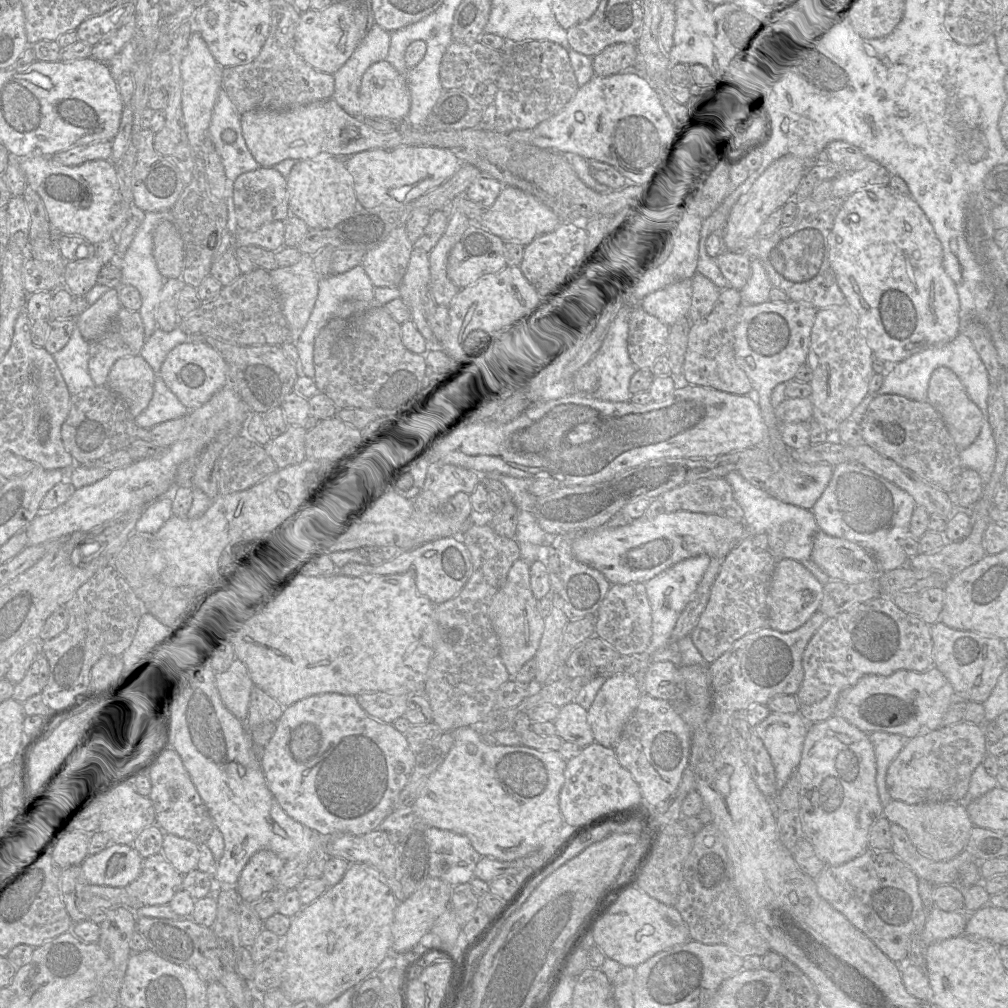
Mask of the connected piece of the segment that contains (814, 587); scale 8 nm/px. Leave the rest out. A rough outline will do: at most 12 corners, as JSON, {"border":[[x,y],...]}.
{"border":[[777,559],[767,594],[768,627],[791,632],[823,599],[800,562]]}

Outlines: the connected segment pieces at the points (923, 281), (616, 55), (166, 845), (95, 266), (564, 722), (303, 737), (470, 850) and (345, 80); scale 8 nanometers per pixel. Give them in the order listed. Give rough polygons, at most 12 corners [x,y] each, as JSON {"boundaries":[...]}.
{"boundaries":[[[890,186],[850,195],[829,262],[873,355],[961,332],[935,230]],[[616,43],[592,57],[594,75],[632,70],[636,44]],[[164,833],[161,853],[182,875],[198,869],[198,843]],[[97,256],[69,261],[63,284],[85,296],[104,263]],[[560,708],[556,735],[581,748],[594,742],[588,710]],[[355,695],[284,708],[267,787],[322,835],[377,829],[415,767]],[[429,827],[430,877],[471,882],[483,857],[470,840]],[[375,23],[333,74],[332,98],[360,121],[359,90],[387,58],[391,33]]]}

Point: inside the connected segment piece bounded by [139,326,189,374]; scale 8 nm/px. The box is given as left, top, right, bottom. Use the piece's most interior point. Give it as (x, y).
(156, 348)

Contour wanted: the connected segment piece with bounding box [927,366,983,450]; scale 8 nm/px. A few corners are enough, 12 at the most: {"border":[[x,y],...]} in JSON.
{"border":[[945,366],[930,377],[928,402],[959,450],[983,422],[958,376]]}

